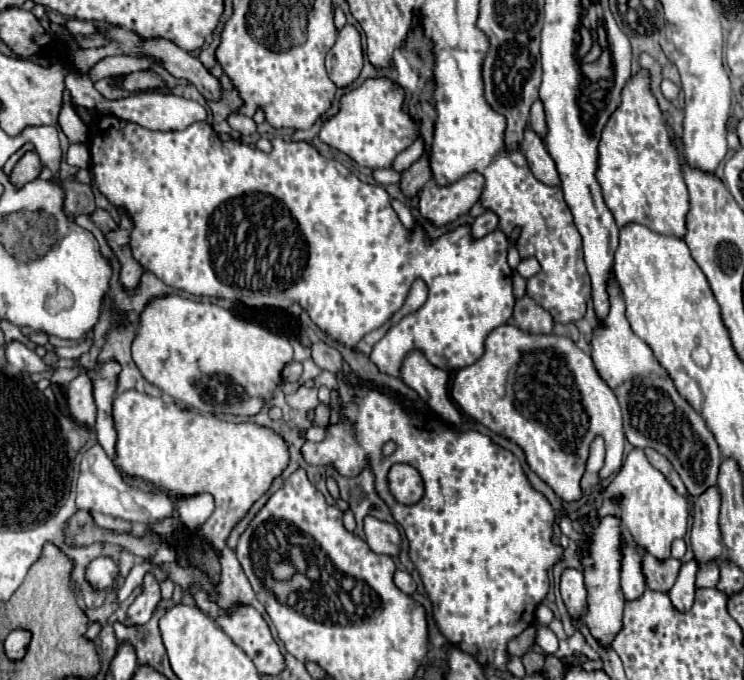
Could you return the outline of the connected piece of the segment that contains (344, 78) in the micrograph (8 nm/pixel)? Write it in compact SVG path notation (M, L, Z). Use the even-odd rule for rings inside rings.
M346 25L338 31L338 41L326 55L328 77L336 87L348 87L362 71L362 45L360 33L354 25Z

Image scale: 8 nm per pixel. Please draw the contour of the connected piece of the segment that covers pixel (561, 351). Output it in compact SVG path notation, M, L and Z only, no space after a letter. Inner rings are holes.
M502 325L488 335L484 357L456 371L450 393L466 415L518 443L532 471L566 503L574 503L584 495L580 477L594 437L604 437L606 445L600 479L608 479L622 465L624 429L620 403L598 375L592 357L568 337L528 335L516 325Z

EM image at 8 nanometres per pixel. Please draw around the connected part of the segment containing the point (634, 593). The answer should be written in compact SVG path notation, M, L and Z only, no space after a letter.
M626 539L626 547L622 551L622 591L626 599L638 599L644 589L646 589L646 581L642 575L642 565L640 565L640 557L642 551L638 547L632 547L632 541Z

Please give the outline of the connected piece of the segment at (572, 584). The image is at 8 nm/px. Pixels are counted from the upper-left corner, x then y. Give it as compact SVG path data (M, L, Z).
M566 569L562 573L560 593L562 593L564 605L568 609L568 615L576 621L582 619L584 609L586 609L586 589L584 589L584 581L582 581L582 573L576 569Z

